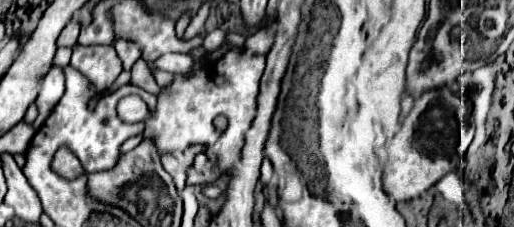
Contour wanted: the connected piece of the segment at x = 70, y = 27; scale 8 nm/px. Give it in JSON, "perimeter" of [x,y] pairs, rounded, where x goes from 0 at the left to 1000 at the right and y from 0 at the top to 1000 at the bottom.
{"perimeter":[[[134,97],[123,132],[119,132],[119,159],[111,167],[111,203],[142,203],[150,185],[150,159],[154,159],[154,106],[150,97]]]}

